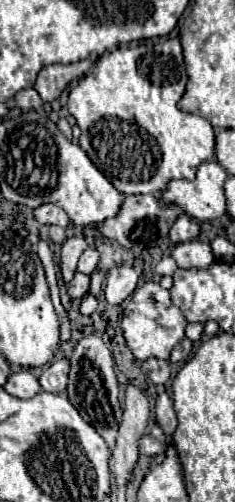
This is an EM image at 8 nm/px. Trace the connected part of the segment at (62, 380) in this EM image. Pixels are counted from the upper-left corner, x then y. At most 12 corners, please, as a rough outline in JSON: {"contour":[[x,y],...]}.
{"contour":[[57,359],[41,373],[41,387],[63,393],[70,364]]}

